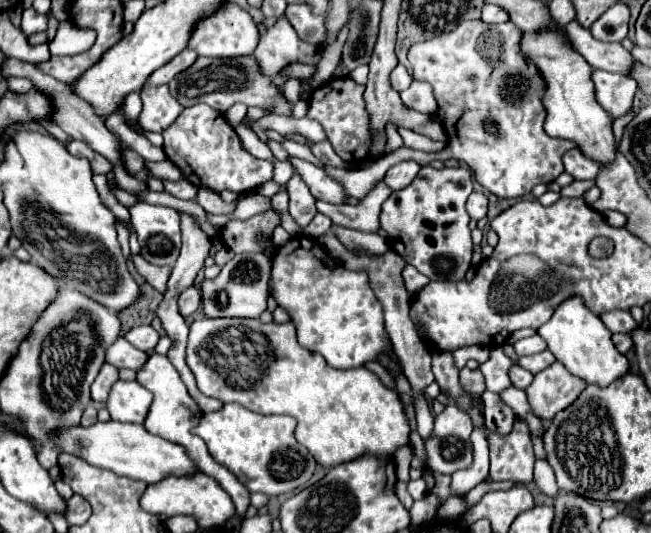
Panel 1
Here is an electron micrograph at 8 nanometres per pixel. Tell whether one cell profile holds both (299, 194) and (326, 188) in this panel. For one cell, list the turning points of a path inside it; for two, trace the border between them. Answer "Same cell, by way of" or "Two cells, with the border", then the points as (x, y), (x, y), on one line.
Two cells, with the border (295, 173), (298, 173), (300, 175), (300, 178), (306, 183), (306, 186), (308, 186), (310, 192), (314, 195), (314, 198), (317, 198), (317, 200)

